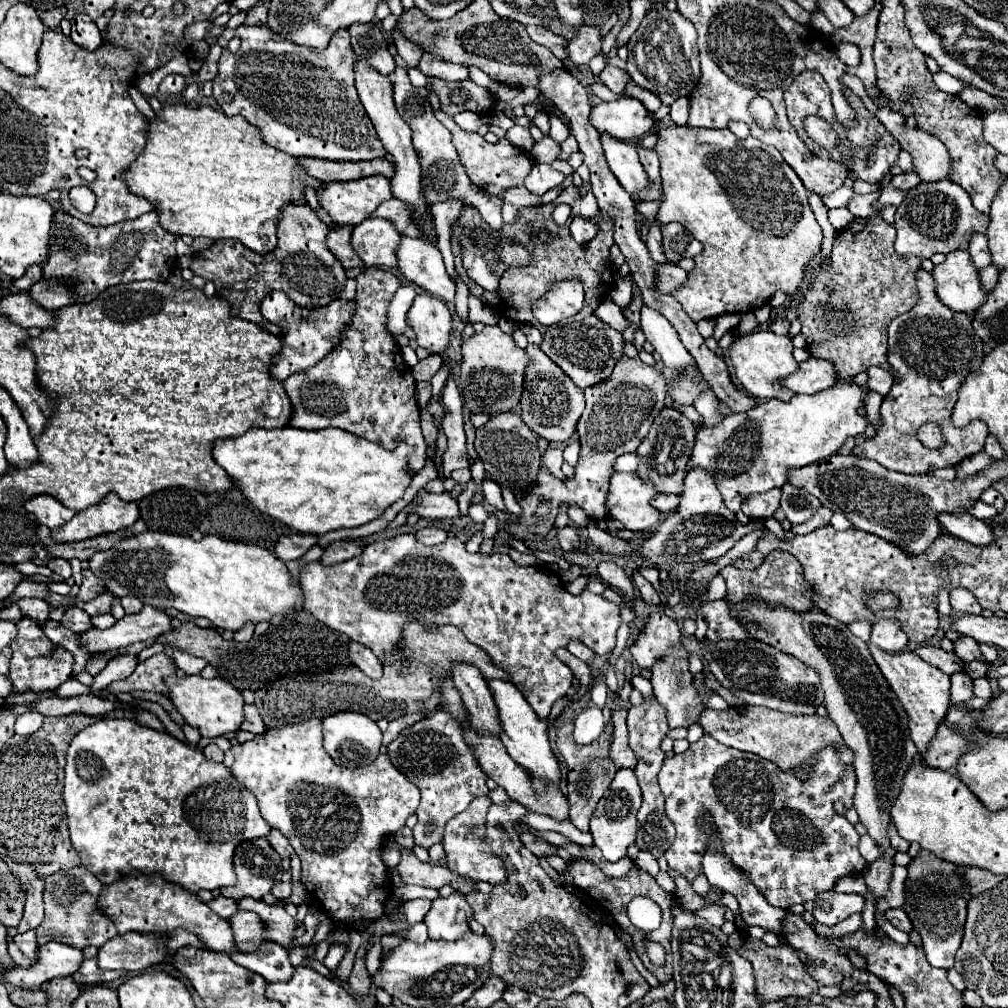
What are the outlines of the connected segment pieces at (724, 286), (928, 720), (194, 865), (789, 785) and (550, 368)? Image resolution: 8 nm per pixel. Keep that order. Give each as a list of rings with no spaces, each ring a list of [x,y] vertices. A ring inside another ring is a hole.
[[[672,125],[672,127],[664,127],[658,131],[658,145],[654,147],[658,157],[660,157],[660,169],[662,169],[662,189],[664,189],[664,201],[658,209],[658,221],[660,223],[670,223],[670,221],[678,221],[682,223],[702,245],[704,245],[704,251],[700,255],[694,257],[696,261],[696,267],[688,273],[688,283],[684,287],[680,287],[678,291],[674,291],[674,297],[682,303],[684,311],[688,313],[688,317],[692,321],[700,321],[700,319],[714,319],[718,315],[724,315],[724,313],[748,313],[748,311],[754,311],[756,307],[762,307],[764,303],[768,303],[772,299],[772,295],[776,291],[782,291],[786,295],[794,295],[800,291],[802,287],[802,281],[804,281],[804,273],[808,269],[808,263],[820,253],[820,247],[822,247],[822,239],[824,239],[824,233],[822,233],[822,227],[818,225],[816,217],[814,217],[814,211],[808,203],[808,191],[806,187],[802,187],[802,181],[798,179],[798,175],[794,173],[792,167],[788,167],[788,163],[782,159],[782,155],[778,155],[778,151],[770,145],[764,145],[762,141],[754,139],[754,137],[748,137],[748,139],[738,139],[730,129],[690,129],[690,127],[678,127],[678,125]],[[746,207],[752,207],[760,217],[764,217],[766,213],[766,219],[758,219],[758,221],[744,221],[742,213]]]
[[[866,641],[876,665],[880,667],[882,675],[886,677],[886,681],[890,683],[892,691],[896,693],[896,697],[900,699],[900,703],[904,705],[908,717],[910,717],[910,735],[914,745],[918,747],[918,751],[926,751],[926,747],[930,745],[930,739],[934,739],[936,729],[940,725],[940,721],[944,719],[944,713],[948,711],[948,703],[950,703],[950,675],[942,673],[938,667],[928,665],[926,661],[922,661],[916,653],[912,651],[900,651],[890,655],[888,651],[882,651],[878,647],[874,647],[874,643]]]
[[[98,719],[96,723],[92,723],[86,729],[82,729],[70,741],[68,757],[66,757],[64,803],[66,803],[66,813],[68,813],[68,829],[70,829],[72,847],[78,851],[78,855],[82,859],[82,865],[106,885],[126,877],[134,869],[138,869],[138,871],[142,871],[146,875],[160,873],[166,881],[178,883],[178,885],[186,887],[192,893],[196,893],[200,889],[214,891],[214,889],[220,889],[220,887],[226,887],[226,885],[234,885],[236,883],[236,873],[234,873],[234,867],[232,867],[232,855],[234,855],[236,845],[246,841],[246,839],[266,837],[266,825],[268,825],[262,819],[262,815],[260,815],[256,797],[246,787],[244,787],[244,801],[242,801],[242,785],[230,775],[228,767],[224,767],[222,763],[210,763],[210,761],[206,761],[202,751],[180,743],[178,739],[174,739],[168,733],[160,733],[160,731],[150,729],[150,727],[142,727],[136,721],[132,721],[132,719]]]
[[[704,735],[698,743],[692,743],[686,753],[664,759],[664,765],[658,773],[658,783],[666,799],[666,815],[676,825],[676,839],[666,851],[666,861],[670,869],[680,871],[688,881],[692,881],[702,871],[700,855],[708,845],[708,837],[696,823],[696,815],[702,811],[710,811],[714,815],[726,857],[750,875],[752,883],[774,907],[788,909],[794,903],[812,901],[818,893],[830,891],[840,877],[852,873],[858,875],[866,865],[858,851],[860,835],[856,833],[854,825],[834,809],[836,801],[842,801],[844,807],[850,809],[856,789],[852,765],[842,767],[842,759],[838,759],[838,751],[834,751],[834,747],[818,751],[818,755],[814,755],[814,767],[810,767],[810,775],[806,775],[806,779],[798,779],[798,771],[782,771],[768,759],[730,749],[710,735]]]
[[[528,345],[526,351],[534,363],[526,369],[524,393],[520,401],[522,419],[538,437],[550,443],[566,443],[576,433],[578,419],[584,411],[584,395],[576,389],[572,379],[564,375],[564,371],[558,369],[558,365],[554,365],[554,361],[544,355],[540,345]]]

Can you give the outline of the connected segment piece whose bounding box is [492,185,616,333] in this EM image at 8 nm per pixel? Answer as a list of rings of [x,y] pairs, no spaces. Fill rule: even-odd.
[[[570,186],[568,189],[562,191],[562,195],[559,195],[557,199],[551,203],[526,207],[524,211],[520,211],[520,219],[522,219],[522,225],[528,223],[532,229],[534,229],[534,237],[530,239],[532,245],[534,245],[534,251],[530,253],[530,263],[526,267],[508,267],[504,273],[502,273],[502,279],[500,279],[500,287],[498,287],[498,295],[500,297],[500,303],[502,305],[494,305],[492,309],[502,317],[508,317],[516,323],[530,323],[530,325],[536,326],[542,333],[548,331],[548,327],[544,327],[538,322],[538,319],[534,317],[532,313],[532,307],[534,303],[540,299],[540,295],[546,295],[546,291],[558,283],[558,281],[566,281],[566,279],[580,279],[582,285],[584,285],[584,291],[586,293],[585,299],[589,300],[591,294],[596,294],[596,302],[602,301],[610,289],[614,287],[616,283],[616,267],[610,263],[610,247],[612,247],[612,221],[608,217],[601,217],[600,220],[596,220],[598,225],[598,233],[592,241],[588,241],[586,245],[578,245],[572,235],[570,235],[569,225],[567,222],[565,225],[556,225],[554,219],[552,219],[552,212],[555,207],[561,203],[569,203],[572,207],[572,218],[580,215],[580,193],[578,188]],[[544,227],[550,231],[550,243],[544,245],[538,241],[538,229]]]

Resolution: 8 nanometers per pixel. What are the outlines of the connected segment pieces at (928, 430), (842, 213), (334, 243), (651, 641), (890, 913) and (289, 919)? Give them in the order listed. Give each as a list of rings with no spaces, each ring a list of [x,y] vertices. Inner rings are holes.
[[[934,423],[922,425],[922,429],[918,431],[918,437],[922,439],[922,443],[924,443],[926,447],[942,447],[942,445],[944,445],[942,433],[940,433],[940,429],[938,429]]]
[[[830,209],[828,219],[836,229],[846,229],[850,223],[856,221],[856,217],[848,209]]]
[[[344,225],[344,227],[336,227],[330,231],[326,245],[328,249],[336,255],[336,259],[342,263],[344,269],[352,269],[352,267],[364,267],[362,259],[358,259],[358,253],[354,251],[352,243],[350,243],[350,235],[352,235],[354,227],[352,225]]]
[[[650,613],[644,633],[630,647],[630,651],[642,669],[652,669],[670,647],[680,643],[680,639],[682,631],[676,621],[664,613]]]
[[[888,909],[888,911],[886,911],[886,919],[888,919],[896,929],[900,929],[900,931],[904,931],[904,933],[910,933],[910,931],[912,931],[912,923],[910,923],[908,915],[906,915],[902,909]]]
[[[242,899],[240,909],[254,911],[260,915],[260,919],[266,923],[266,939],[276,941],[284,947],[292,947],[294,943],[294,931],[300,927],[298,919],[286,913],[284,905],[268,905],[264,901],[254,901],[254,899]]]

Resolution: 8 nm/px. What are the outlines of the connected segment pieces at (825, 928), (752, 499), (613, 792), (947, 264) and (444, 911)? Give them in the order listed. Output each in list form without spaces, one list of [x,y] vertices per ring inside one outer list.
[[[850,915],[850,919],[844,919],[842,923],[830,927],[830,925],[820,925],[820,923],[814,923],[814,931],[818,931],[818,935],[826,935],[826,937],[846,937],[846,935],[852,935],[860,929],[862,925],[862,917],[860,915]]]
[[[772,489],[768,493],[762,495],[750,495],[744,503],[742,503],[742,511],[750,517],[750,519],[768,519],[776,513],[776,509],[780,507],[780,497],[782,497],[782,489]]]
[[[620,769],[610,783],[610,787],[604,791],[604,797],[598,801],[598,807],[590,821],[590,833],[594,837],[594,845],[604,853],[608,861],[618,861],[626,855],[628,845],[636,839],[636,813],[642,805],[642,791],[638,785],[638,779],[632,769]]]
[[[966,249],[948,253],[946,261],[936,265],[932,275],[936,279],[938,299],[952,311],[974,313],[988,299],[988,291],[982,289],[980,271],[974,269]]]
[[[452,893],[450,897],[434,899],[432,909],[424,917],[430,937],[432,939],[460,939],[462,931],[456,925],[458,911],[466,911],[466,917],[472,915],[470,907],[464,901],[464,895]]]

